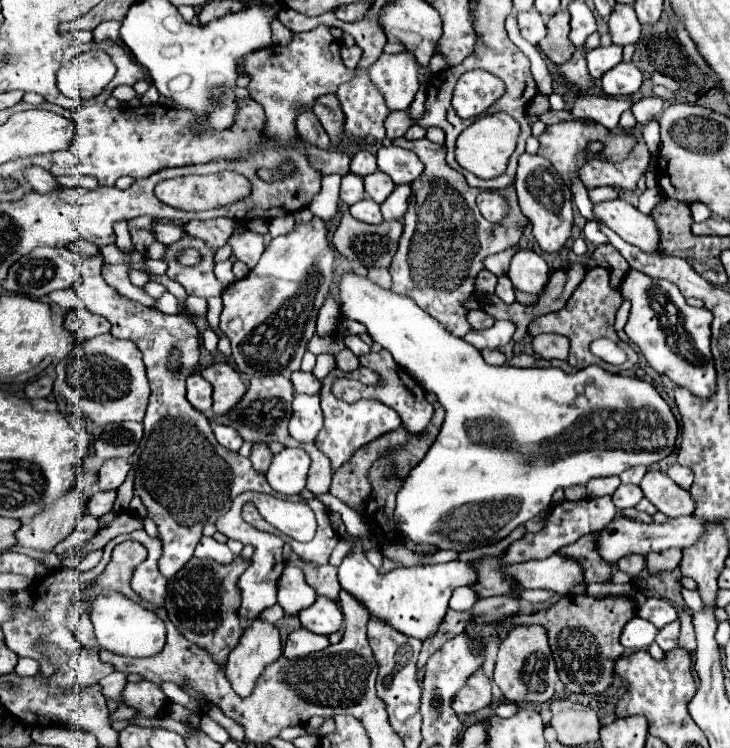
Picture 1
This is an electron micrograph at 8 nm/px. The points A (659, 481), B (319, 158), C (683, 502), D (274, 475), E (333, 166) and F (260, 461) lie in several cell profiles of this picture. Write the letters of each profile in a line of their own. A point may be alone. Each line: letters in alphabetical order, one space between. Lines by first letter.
A C
B E
D
F

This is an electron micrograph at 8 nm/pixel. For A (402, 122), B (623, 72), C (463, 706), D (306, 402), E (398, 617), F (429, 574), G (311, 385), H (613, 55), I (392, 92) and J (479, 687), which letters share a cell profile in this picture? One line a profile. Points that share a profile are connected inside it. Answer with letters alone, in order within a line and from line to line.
A
B
C J
D
E F
G
H
I

